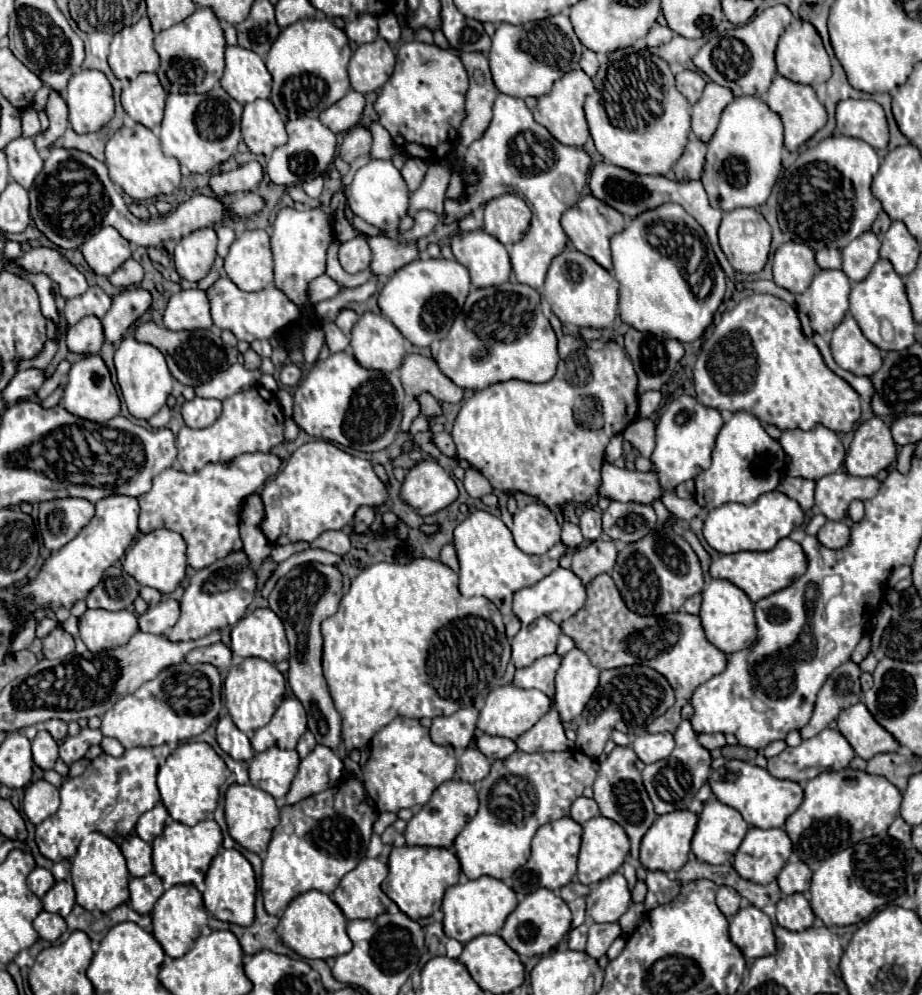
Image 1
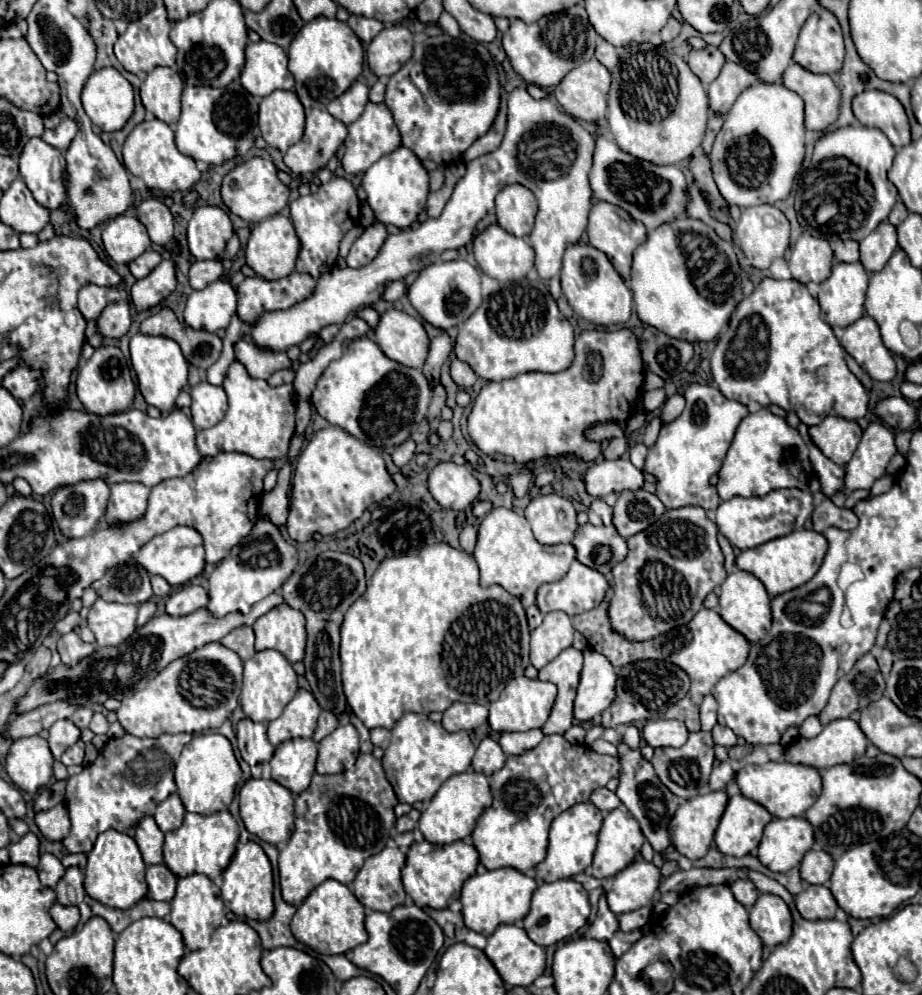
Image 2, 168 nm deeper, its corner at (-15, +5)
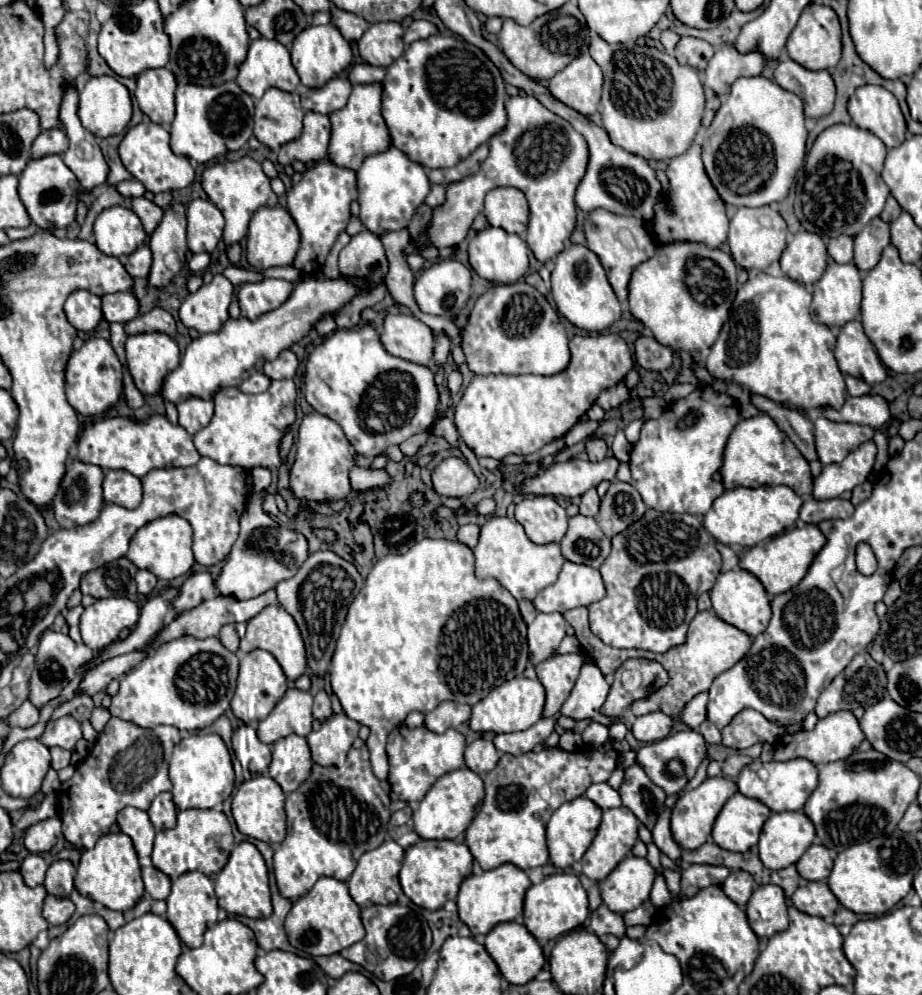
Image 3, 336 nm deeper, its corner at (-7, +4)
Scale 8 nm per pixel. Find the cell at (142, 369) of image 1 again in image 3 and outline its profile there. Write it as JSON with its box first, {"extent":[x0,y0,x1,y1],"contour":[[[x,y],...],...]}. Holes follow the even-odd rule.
{"extent":[126,334,180,396],"contour":[[[134,334],[126,340],[126,358],[138,390],[156,396],[166,374],[180,364],[180,350],[168,334]]]}

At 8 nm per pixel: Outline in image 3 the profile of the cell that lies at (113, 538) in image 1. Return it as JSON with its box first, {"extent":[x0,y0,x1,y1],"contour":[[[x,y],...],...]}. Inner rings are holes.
{"extent":[104,470,142,508],"contour":[[[108,470],[104,476],[104,500],[124,508],[136,508],[142,500],[140,478],[126,470]]]}

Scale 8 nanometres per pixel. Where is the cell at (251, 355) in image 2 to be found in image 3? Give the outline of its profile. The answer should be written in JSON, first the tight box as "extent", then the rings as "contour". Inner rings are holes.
{"extent":[264,350,298,380],"contour":[[[284,350],[278,354],[278,358],[274,358],[272,362],[264,364],[264,374],[272,380],[278,378],[294,378],[298,368],[298,358],[292,350]]]}

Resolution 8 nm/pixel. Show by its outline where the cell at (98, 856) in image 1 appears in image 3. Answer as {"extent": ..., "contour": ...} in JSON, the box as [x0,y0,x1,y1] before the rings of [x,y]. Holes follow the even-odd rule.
{"extent":[74,832,144,910],"contour":[[[122,832],[100,836],[94,848],[82,852],[74,886],[84,898],[100,902],[110,910],[130,910],[144,894],[138,854],[132,846],[132,840]]]}

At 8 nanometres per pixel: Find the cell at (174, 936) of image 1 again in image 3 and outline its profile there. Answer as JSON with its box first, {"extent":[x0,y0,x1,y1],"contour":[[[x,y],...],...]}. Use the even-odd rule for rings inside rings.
{"extent":[166,872,218,948],"contour":[[[202,872],[182,874],[180,878],[172,882],[172,892],[166,898],[166,904],[168,904],[166,918],[176,928],[180,940],[190,948],[198,948],[202,944],[204,930],[212,928],[218,920],[218,902],[214,894],[214,882]]]}

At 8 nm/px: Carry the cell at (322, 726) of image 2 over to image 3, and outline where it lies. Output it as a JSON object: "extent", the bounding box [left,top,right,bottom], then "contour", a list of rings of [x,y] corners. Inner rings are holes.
{"extent":[312,690,332,722],"contour":[[[324,690],[314,696],[314,710],[312,710],[312,714],[314,714],[314,718],[318,718],[318,720],[322,720],[322,722],[332,716],[330,698],[328,698],[328,694],[326,694]]]}

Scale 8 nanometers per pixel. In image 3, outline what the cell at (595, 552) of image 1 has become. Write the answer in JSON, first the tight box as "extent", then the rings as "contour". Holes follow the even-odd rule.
{"extent":[562,514,610,568],"contour":[[[576,514],[570,520],[570,528],[562,538],[562,554],[566,560],[600,568],[610,554],[610,538],[604,536],[598,522],[590,516]]]}

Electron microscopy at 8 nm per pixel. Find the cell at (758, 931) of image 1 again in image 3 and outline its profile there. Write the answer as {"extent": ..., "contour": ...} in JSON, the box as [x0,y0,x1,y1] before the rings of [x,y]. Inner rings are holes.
{"extent":[746,884,790,938],"contour":[[[772,884],[758,886],[746,904],[746,914],[752,930],[760,938],[770,938],[776,932],[786,930],[790,918],[784,890]]]}

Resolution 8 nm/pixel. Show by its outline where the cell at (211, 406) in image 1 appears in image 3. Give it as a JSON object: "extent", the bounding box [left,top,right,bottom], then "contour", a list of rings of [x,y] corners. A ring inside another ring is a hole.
{"extent":[176,398,214,434],"contour":[[[188,398],[180,402],[176,408],[178,408],[178,424],[188,434],[196,434],[204,426],[208,426],[214,414],[214,402],[202,398]]]}

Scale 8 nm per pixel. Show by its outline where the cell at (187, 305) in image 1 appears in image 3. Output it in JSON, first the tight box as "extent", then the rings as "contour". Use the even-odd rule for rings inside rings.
{"extent":[180,274,234,334],"contour":[[[216,274],[210,284],[204,284],[198,292],[188,294],[180,306],[180,320],[198,330],[200,334],[218,332],[230,318],[228,306],[234,298],[234,286],[222,274]]]}

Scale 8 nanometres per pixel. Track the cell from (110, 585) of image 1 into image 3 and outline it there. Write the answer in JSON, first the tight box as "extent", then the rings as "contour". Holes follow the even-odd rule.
{"extent":[80,558,138,598],"contour":[[[118,558],[102,568],[90,570],[80,582],[82,594],[94,598],[112,598],[112,596],[134,596],[136,594],[136,576],[138,568],[128,558]]]}

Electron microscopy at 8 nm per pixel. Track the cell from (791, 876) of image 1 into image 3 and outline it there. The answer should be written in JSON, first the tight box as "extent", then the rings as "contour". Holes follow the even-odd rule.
{"extent":[796,844,832,880],"contour":[[[812,844],[796,864],[798,872],[806,880],[826,880],[832,870],[832,858],[826,846]]]}

